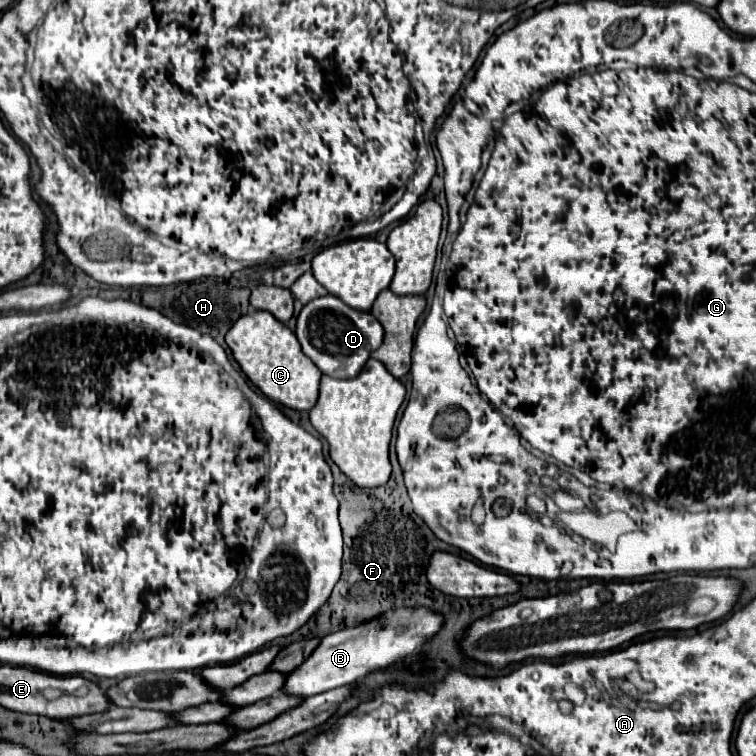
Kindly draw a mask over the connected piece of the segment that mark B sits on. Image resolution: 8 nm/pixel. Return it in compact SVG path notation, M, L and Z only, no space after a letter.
M420 607L420 609L396 609L388 611L382 617L376 617L368 623L358 627L342 629L332 635L320 639L318 647L306 657L302 665L290 671L284 679L282 693L296 699L308 699L312 695L350 685L356 679L362 679L366 673L374 669L382 669L390 663L402 661L404 657L412 655L426 639L430 639L442 627L442 615Z

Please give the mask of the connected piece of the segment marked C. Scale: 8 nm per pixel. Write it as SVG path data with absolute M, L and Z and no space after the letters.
M266 311L242 315L226 333L226 345L230 347L236 363L244 375L272 401L290 409L312 409L318 399L320 369L302 353L294 333L274 319Z

